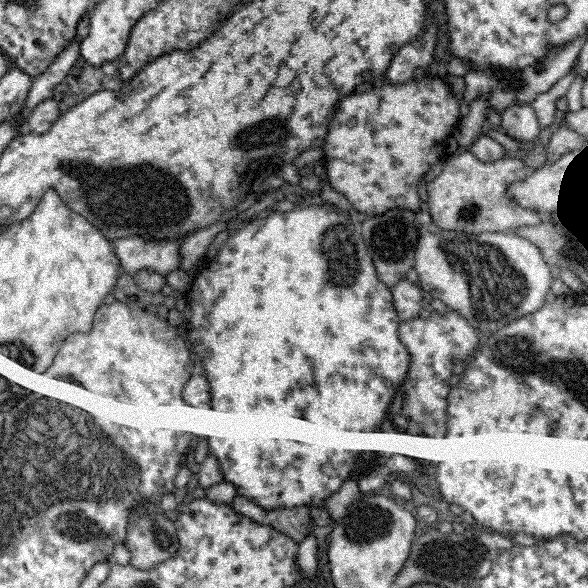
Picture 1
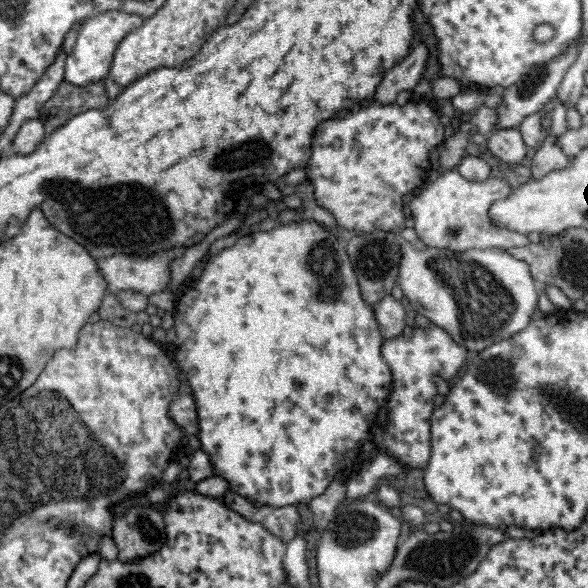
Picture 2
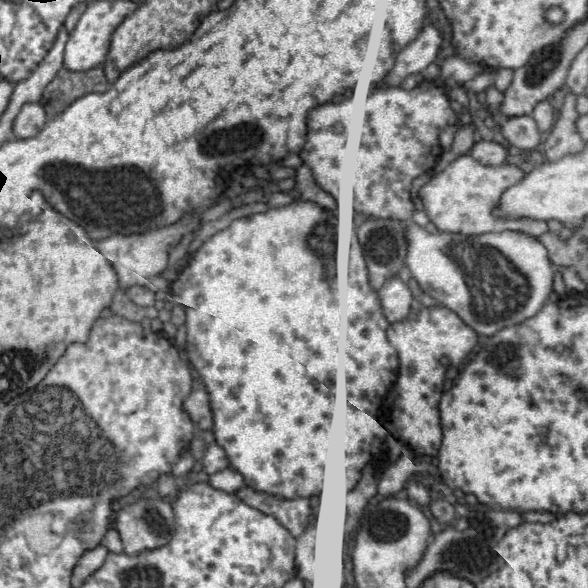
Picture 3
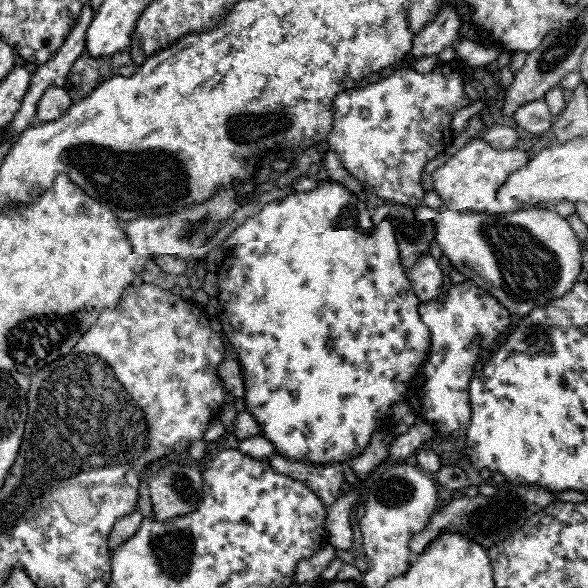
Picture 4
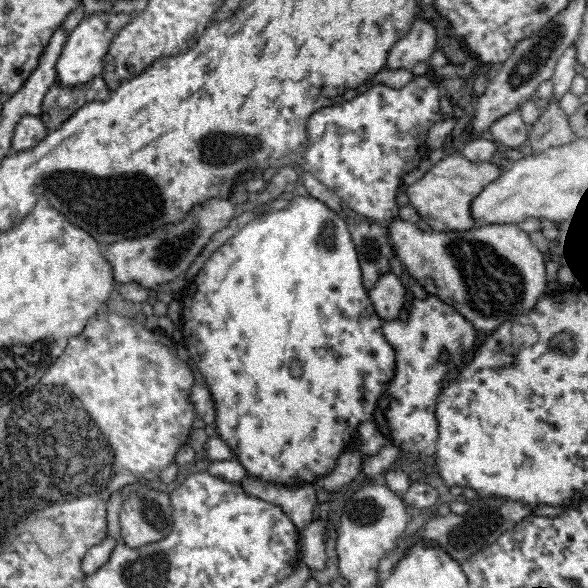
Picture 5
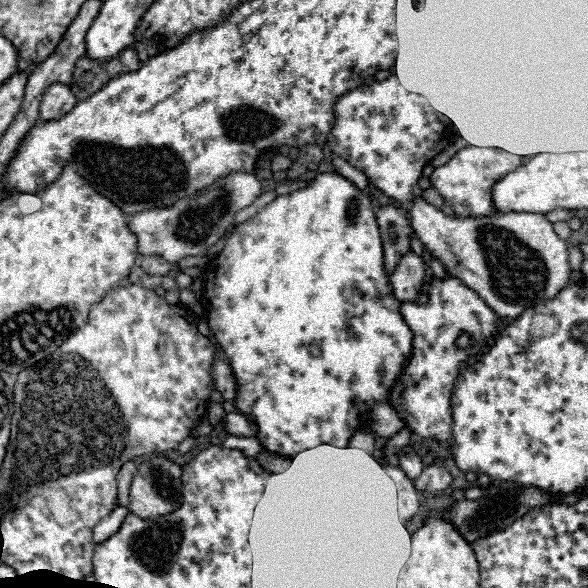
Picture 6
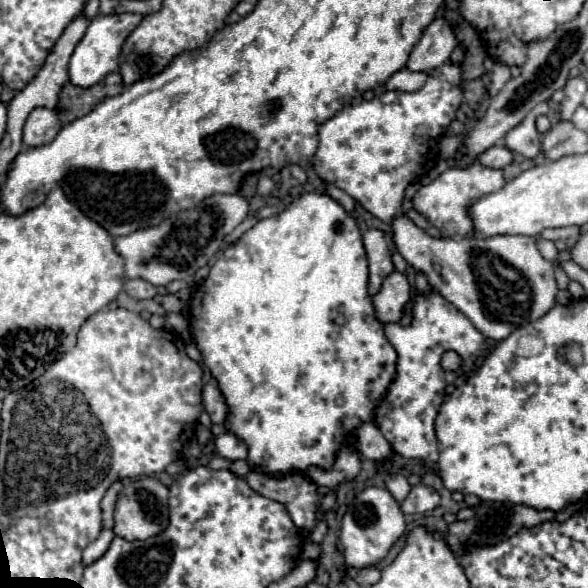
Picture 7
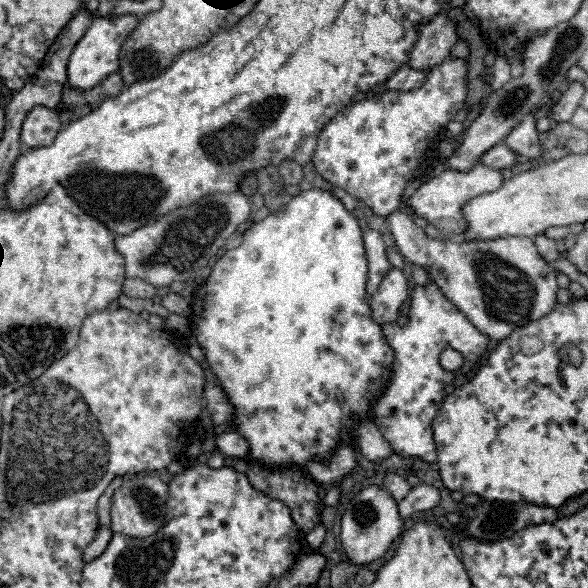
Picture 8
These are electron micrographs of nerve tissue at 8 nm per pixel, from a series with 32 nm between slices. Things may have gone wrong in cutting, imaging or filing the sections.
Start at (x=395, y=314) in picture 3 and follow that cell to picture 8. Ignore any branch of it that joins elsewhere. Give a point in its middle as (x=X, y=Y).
(x=392, y=293)

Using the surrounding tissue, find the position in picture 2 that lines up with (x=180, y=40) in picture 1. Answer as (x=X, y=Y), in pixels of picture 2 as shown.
(x=166, y=57)

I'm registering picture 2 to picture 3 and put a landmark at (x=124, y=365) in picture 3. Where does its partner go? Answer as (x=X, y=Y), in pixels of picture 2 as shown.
(x=114, y=369)

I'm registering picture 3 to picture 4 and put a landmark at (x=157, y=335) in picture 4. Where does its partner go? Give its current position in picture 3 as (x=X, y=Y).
(x=126, y=367)

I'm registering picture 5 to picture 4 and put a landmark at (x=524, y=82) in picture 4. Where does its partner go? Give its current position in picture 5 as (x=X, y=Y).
(x=498, y=94)

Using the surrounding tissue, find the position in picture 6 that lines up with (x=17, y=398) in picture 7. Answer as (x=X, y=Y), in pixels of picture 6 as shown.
(x=30, y=373)

